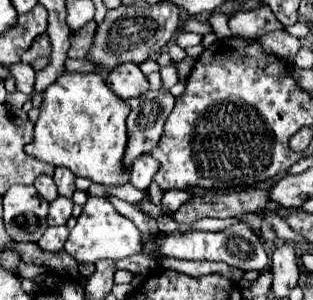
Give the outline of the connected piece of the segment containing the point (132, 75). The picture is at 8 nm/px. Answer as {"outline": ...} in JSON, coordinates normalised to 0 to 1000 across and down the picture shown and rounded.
{"outline":[[[396,210],[358,230],[339,277],[390,330],[415,330],[473,303],[473,263],[428,210]]]}

